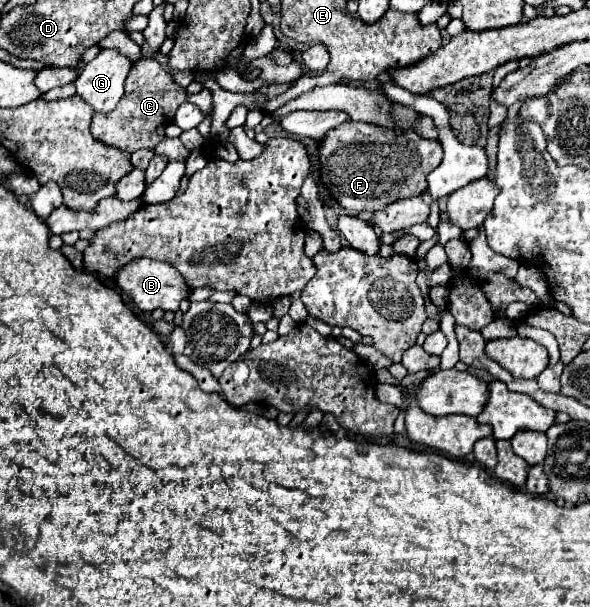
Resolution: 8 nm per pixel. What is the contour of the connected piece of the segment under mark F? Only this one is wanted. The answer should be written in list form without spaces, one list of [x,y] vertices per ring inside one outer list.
[[[341,123],[327,131],[317,149],[317,179],[347,211],[381,211],[399,199],[419,197],[427,191],[427,175],[441,163],[439,141],[419,137],[415,131],[395,131],[373,123]]]

